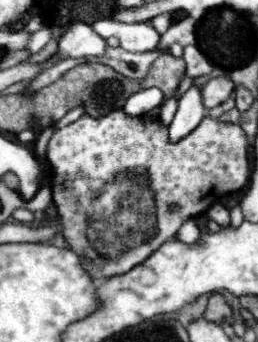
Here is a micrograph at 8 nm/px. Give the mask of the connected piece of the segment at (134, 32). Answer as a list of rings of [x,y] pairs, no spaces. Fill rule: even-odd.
[[[106,19],[104,21],[104,31],[100,25],[100,33],[104,37],[118,37],[120,47],[132,53],[144,53],[144,51],[154,51],[158,47],[160,35],[150,23],[116,23]]]

